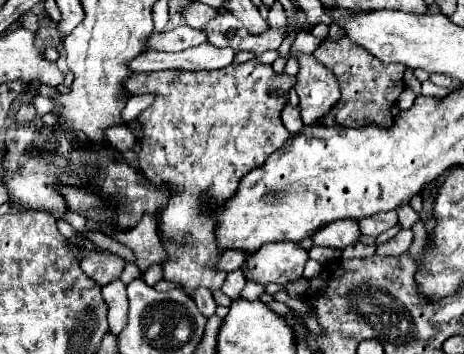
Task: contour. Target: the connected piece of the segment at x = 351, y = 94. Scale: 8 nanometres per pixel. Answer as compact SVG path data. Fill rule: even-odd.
M340 38L340 40L324 40L320 42L318 50L314 52L314 58L330 68L334 76L340 82L342 98L332 112L324 118L322 124L326 126L346 126L346 128L360 128L360 126L382 126L388 128L392 126L392 106L396 104L398 96L404 90L404 66L402 64L384 64L376 56L372 56L368 50L362 46L354 44L350 38Z

